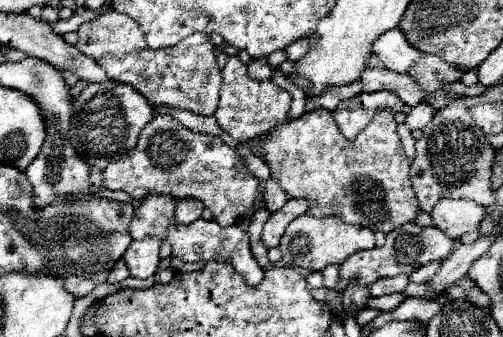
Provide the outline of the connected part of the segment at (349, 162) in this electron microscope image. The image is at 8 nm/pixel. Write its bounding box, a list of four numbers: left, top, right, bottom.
[254,109,420,235]

